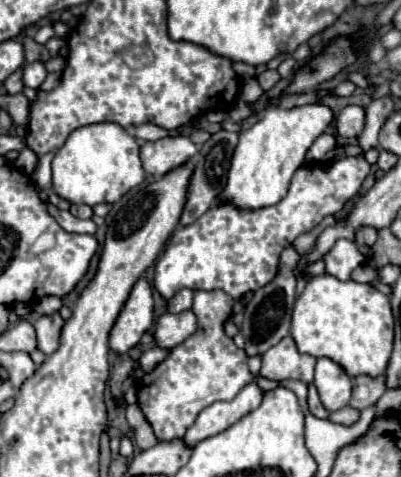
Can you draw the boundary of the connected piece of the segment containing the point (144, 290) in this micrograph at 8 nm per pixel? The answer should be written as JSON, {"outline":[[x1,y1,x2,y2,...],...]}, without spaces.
{"outline":[[140,278,110,330,110,348,114,352,126,354,140,342,142,334,154,324,152,304,150,284,146,278]]}

